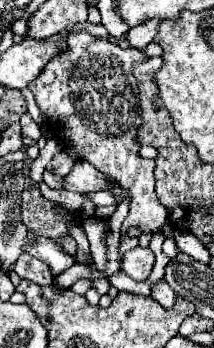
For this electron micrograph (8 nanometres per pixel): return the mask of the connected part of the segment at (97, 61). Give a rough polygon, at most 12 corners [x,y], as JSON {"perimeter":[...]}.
{"perimeter":[[69,34],[27,88],[53,138],[131,190],[133,226],[169,222],[135,140],[133,46]]}

